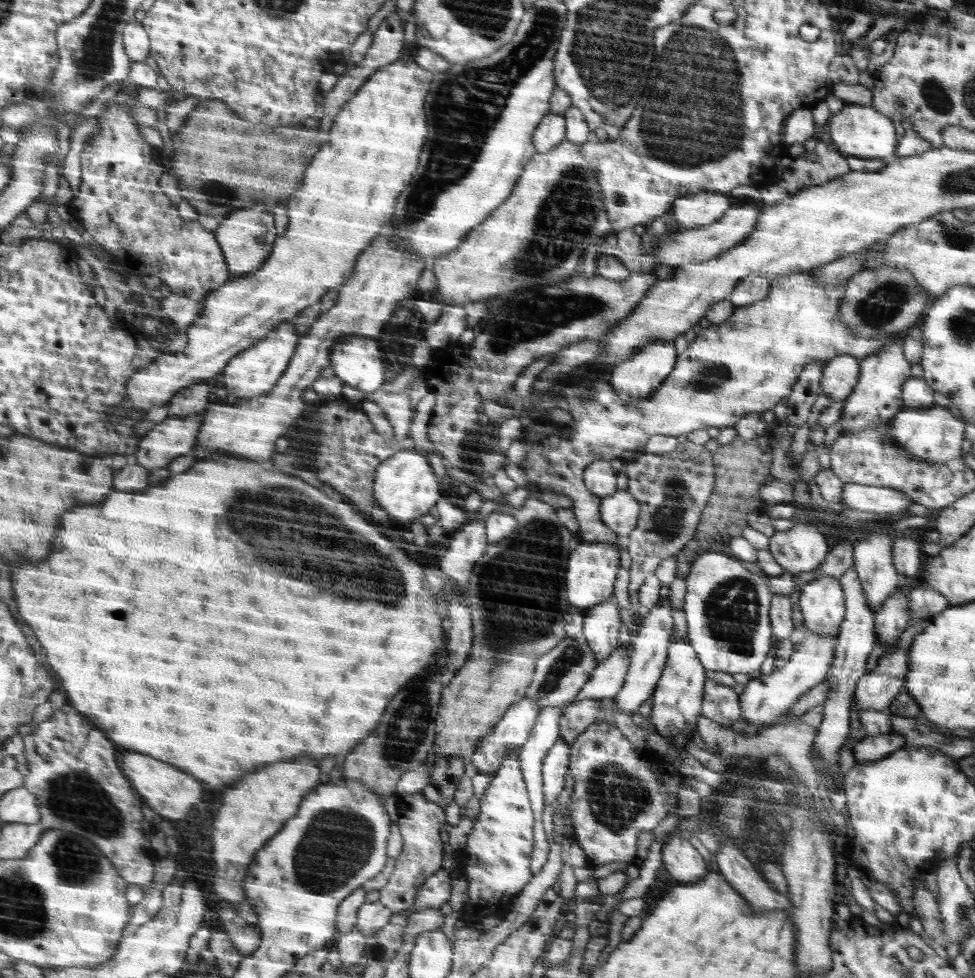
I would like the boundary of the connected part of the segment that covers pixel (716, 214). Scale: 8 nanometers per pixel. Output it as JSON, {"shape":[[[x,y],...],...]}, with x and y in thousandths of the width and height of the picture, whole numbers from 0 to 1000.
{"shape":[[[718,196],[714,200],[701,200],[693,203],[689,212],[690,221],[697,226],[698,233],[702,235],[734,228],[736,224],[741,224],[744,221],[744,217],[749,213],[749,207],[747,207],[745,199]]]}

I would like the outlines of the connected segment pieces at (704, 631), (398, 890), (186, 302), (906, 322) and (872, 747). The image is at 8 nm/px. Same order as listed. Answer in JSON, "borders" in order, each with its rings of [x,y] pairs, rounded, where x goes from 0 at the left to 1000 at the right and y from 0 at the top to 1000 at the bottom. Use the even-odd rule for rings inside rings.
{"borders":[[[[723,564],[710,577],[703,591],[702,627],[706,637],[706,655],[716,667],[724,686],[749,690],[767,690],[777,686],[792,658],[790,645],[790,601],[779,587],[771,587],[751,566]]],[[[432,811],[407,813],[408,845],[412,854],[413,866],[410,874],[405,877],[405,885],[398,902],[388,909],[390,918],[387,920],[404,934],[419,934],[427,913],[445,892],[453,890],[456,879],[457,859],[453,859],[453,847],[457,847],[455,826],[441,819]]],[[[177,299],[173,304],[163,305],[168,322],[173,323],[183,335],[191,339],[204,325],[207,325],[210,318],[209,308],[203,309]]],[[[911,273],[884,275],[872,283],[867,290],[867,303],[859,318],[863,326],[877,340],[885,345],[906,345],[937,334],[955,306],[950,298],[938,287],[933,279],[925,275]]],[[[918,747],[896,754],[888,753],[882,761],[875,763],[877,781],[903,777],[915,769],[925,767],[929,760],[929,754]]]]}

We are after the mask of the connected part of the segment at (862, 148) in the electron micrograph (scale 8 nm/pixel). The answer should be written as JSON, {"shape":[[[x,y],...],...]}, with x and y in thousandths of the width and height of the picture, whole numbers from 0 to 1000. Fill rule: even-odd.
{"shape":[[[867,107],[861,117],[850,121],[849,129],[855,152],[866,161],[911,164],[911,157],[915,157],[919,153],[919,147],[922,147],[916,124],[899,115],[894,107]]]}

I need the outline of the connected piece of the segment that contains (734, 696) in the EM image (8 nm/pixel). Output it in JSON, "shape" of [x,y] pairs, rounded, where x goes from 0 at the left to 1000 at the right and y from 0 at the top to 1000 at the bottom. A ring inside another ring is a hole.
{"shape":[[[724,695],[723,718],[719,720],[719,732],[739,741],[754,740],[759,736],[758,711],[751,701]]]}

